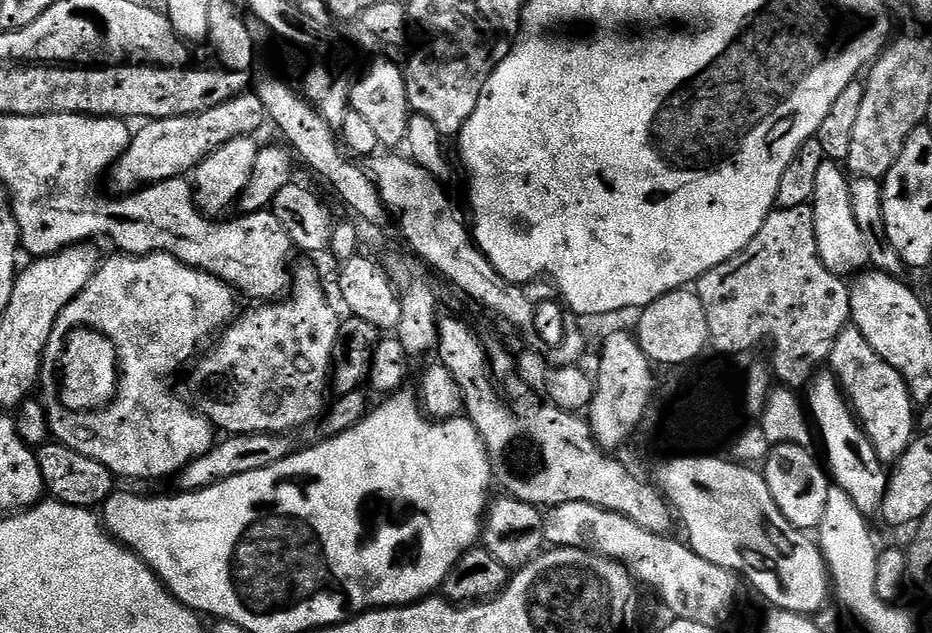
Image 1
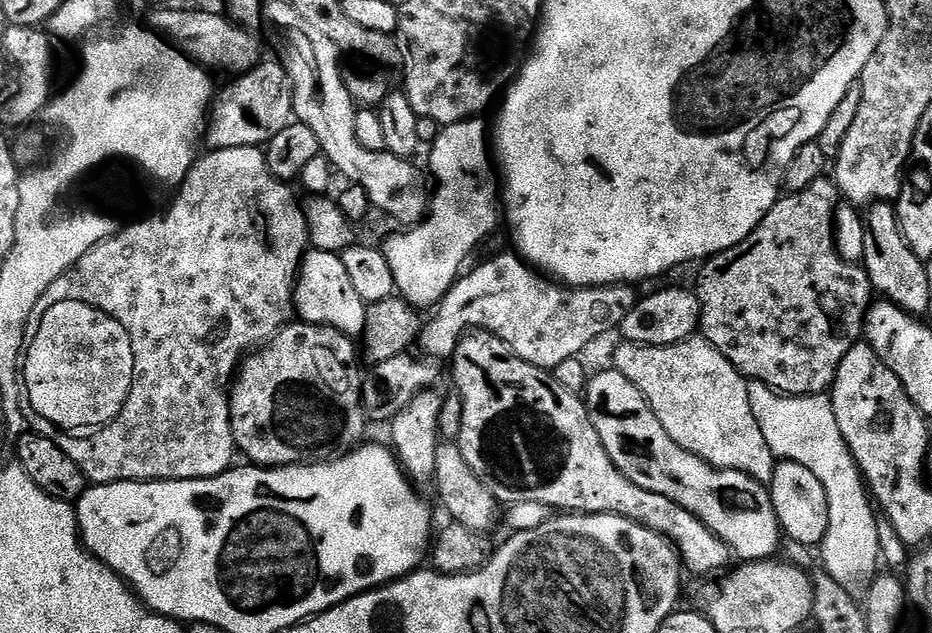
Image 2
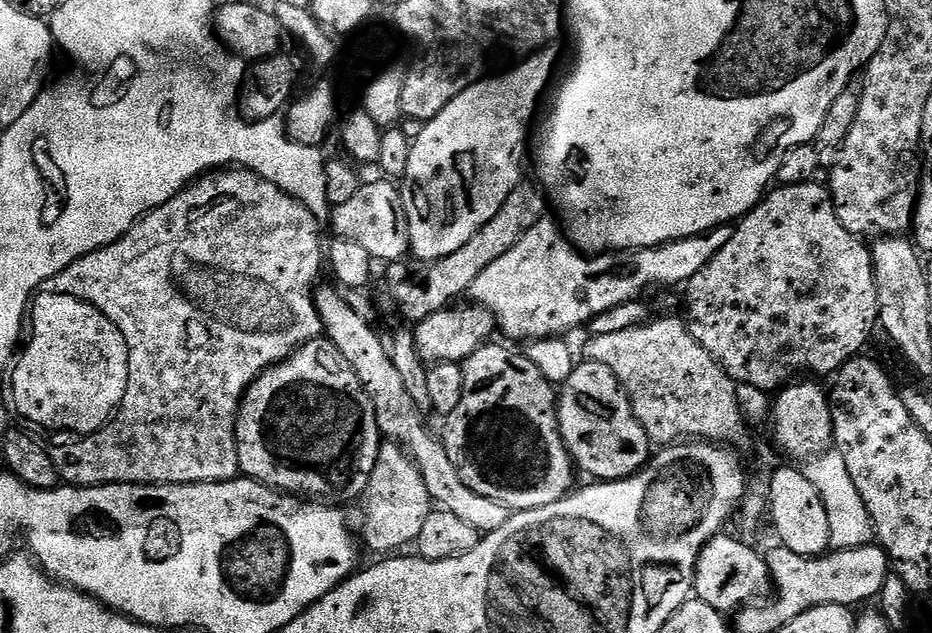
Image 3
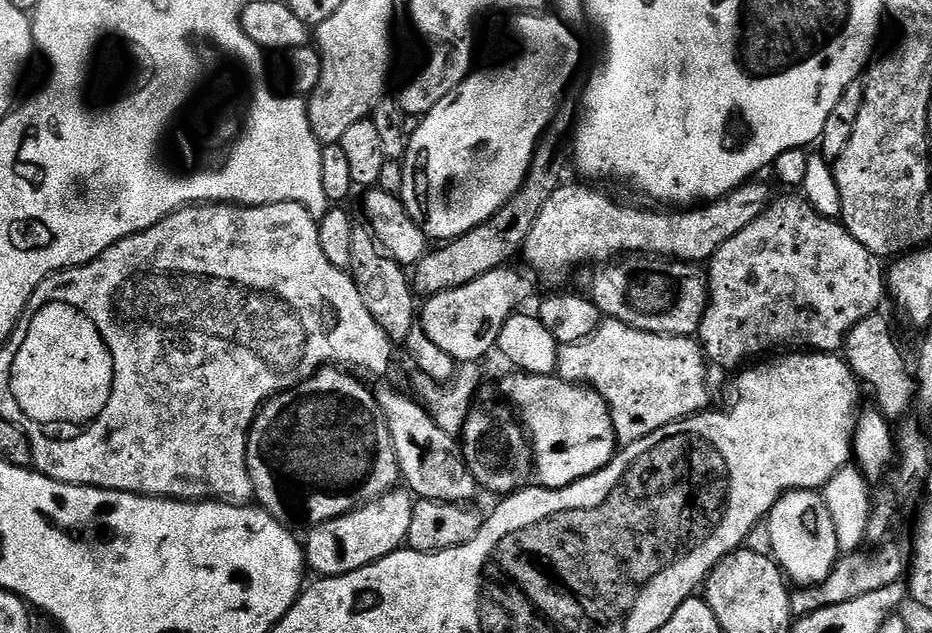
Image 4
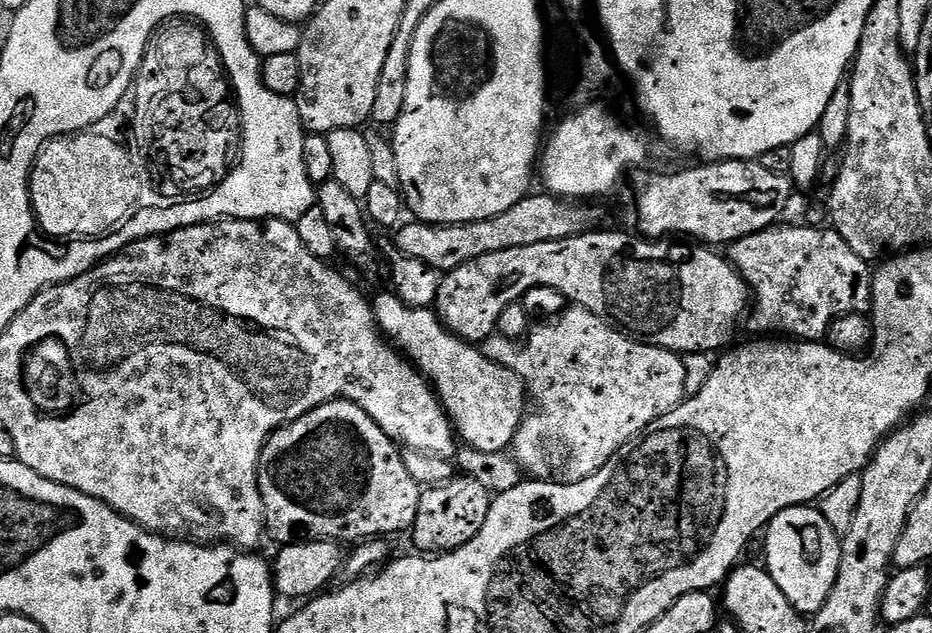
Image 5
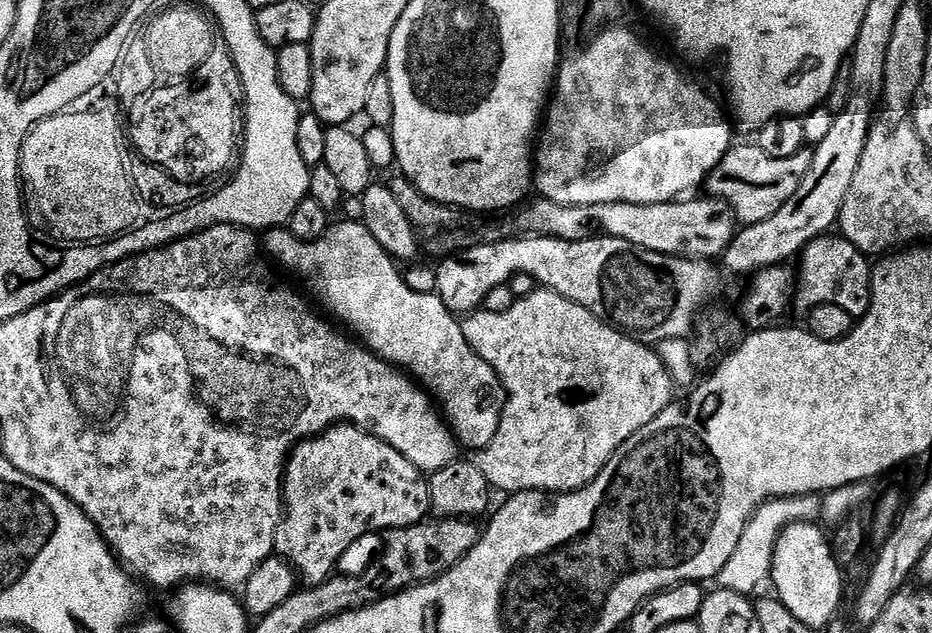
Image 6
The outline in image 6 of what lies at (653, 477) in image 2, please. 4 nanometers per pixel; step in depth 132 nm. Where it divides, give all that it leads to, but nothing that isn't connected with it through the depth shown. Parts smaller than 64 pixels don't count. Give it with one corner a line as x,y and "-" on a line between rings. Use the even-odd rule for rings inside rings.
348,220
345,224
333,223
328,233
317,240
294,238
294,234
290,234
284,226
271,229
265,236
268,237
263,237
263,251
267,255
269,252
282,267
297,272
306,283
312,284
313,290
320,295
321,302
337,316
335,319
345,329
356,328
355,335
368,351
403,370
431,393
435,403
442,409
453,437
463,447
465,444
468,448
482,450
490,446
500,425
506,399
500,375
468,345
461,321
441,302
439,296
418,293
407,285
405,273
396,269
397,261
389,256
388,251
376,241
374,234
370,234
363,222
356,221
355,224

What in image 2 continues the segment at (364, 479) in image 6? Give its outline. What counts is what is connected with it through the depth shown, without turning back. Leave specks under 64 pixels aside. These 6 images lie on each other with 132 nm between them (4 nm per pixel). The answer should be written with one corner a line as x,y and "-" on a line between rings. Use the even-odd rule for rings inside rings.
292,322
241,363
230,389
232,433
237,449
245,452
253,465
284,468
287,464
318,464
360,447
370,424
360,401
361,361
357,345
355,348
352,344
355,344
353,337
344,336
333,328

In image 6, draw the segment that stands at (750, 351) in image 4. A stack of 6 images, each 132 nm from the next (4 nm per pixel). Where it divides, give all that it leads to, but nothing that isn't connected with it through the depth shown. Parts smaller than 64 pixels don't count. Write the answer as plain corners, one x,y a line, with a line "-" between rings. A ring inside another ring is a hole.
829,234
820,236
814,242
810,242
804,251
798,257
798,275
796,277
796,298
794,308
797,308
801,314
807,314
815,310
818,306
842,306
842,310
846,310
853,316
859,318
864,316
870,310
872,305
872,270
873,265
870,263
869,257
858,251
849,240
844,239
839,234

